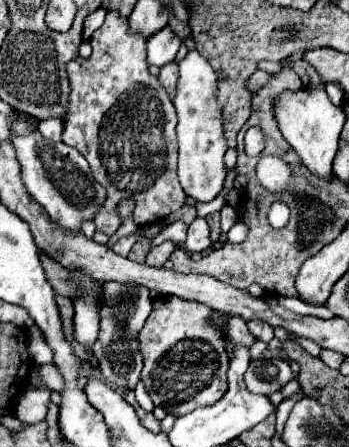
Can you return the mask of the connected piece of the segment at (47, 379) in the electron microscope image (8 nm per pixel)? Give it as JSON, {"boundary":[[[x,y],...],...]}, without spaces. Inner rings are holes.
{"boundary":[[[45,364],[45,368],[41,368],[41,378],[43,378],[45,386],[49,386],[49,390],[61,392],[65,388],[65,378],[61,376],[61,372],[57,370],[55,364]]]}

